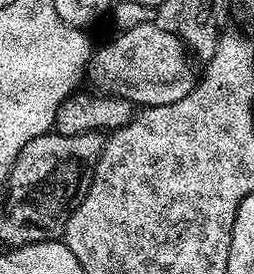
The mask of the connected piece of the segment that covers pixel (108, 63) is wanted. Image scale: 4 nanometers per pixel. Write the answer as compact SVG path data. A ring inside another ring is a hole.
M153 20L131 30L119 32L107 45L93 50L88 66L88 81L99 94L131 101L135 107L176 103L194 90L195 66L181 37L173 28L165 29Z

